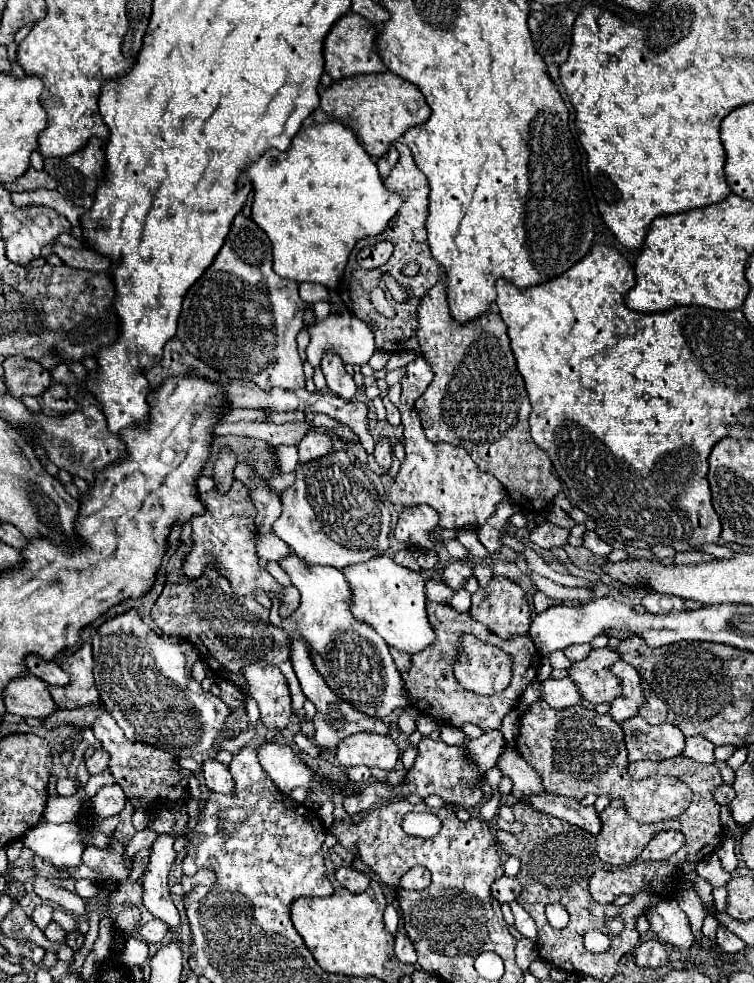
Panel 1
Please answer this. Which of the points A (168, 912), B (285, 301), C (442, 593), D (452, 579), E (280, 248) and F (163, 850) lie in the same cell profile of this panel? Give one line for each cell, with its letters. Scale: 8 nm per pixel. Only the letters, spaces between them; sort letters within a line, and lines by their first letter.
A F
B
C
D
E

